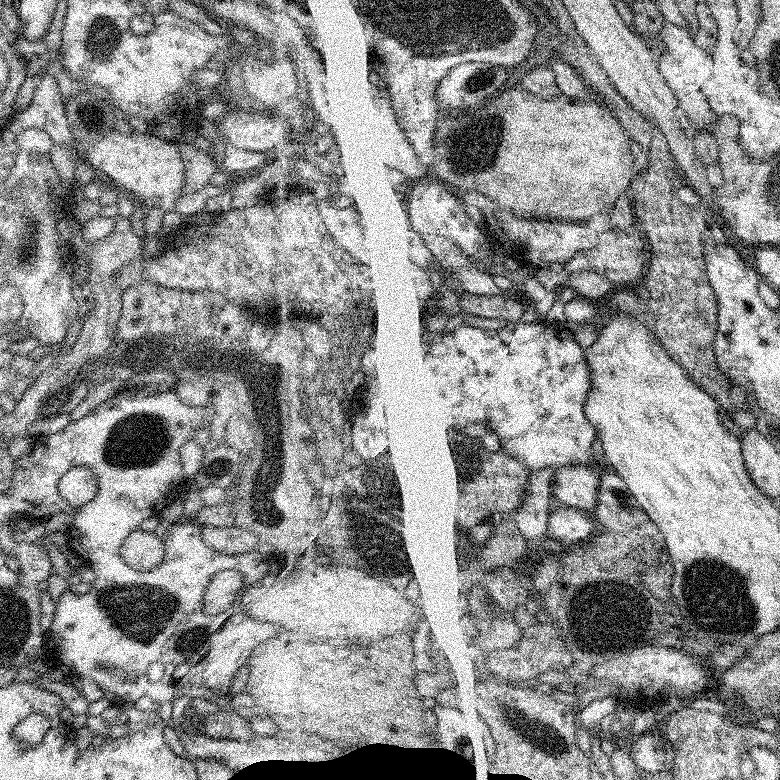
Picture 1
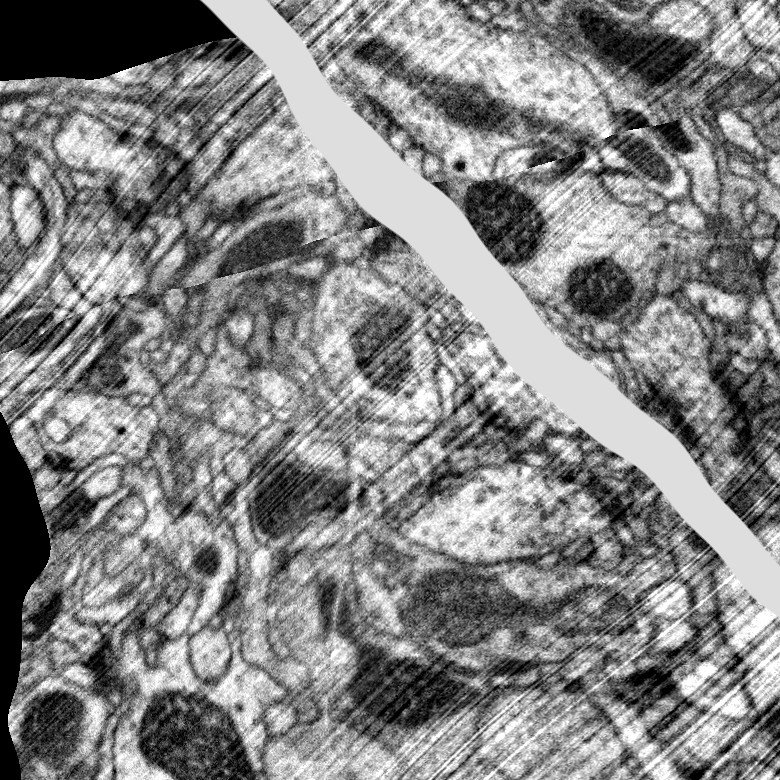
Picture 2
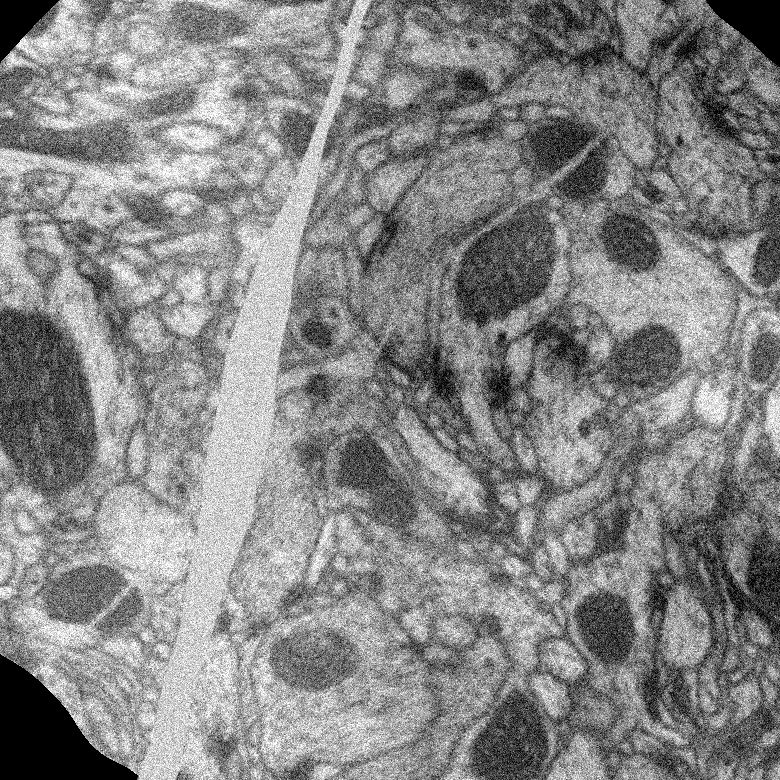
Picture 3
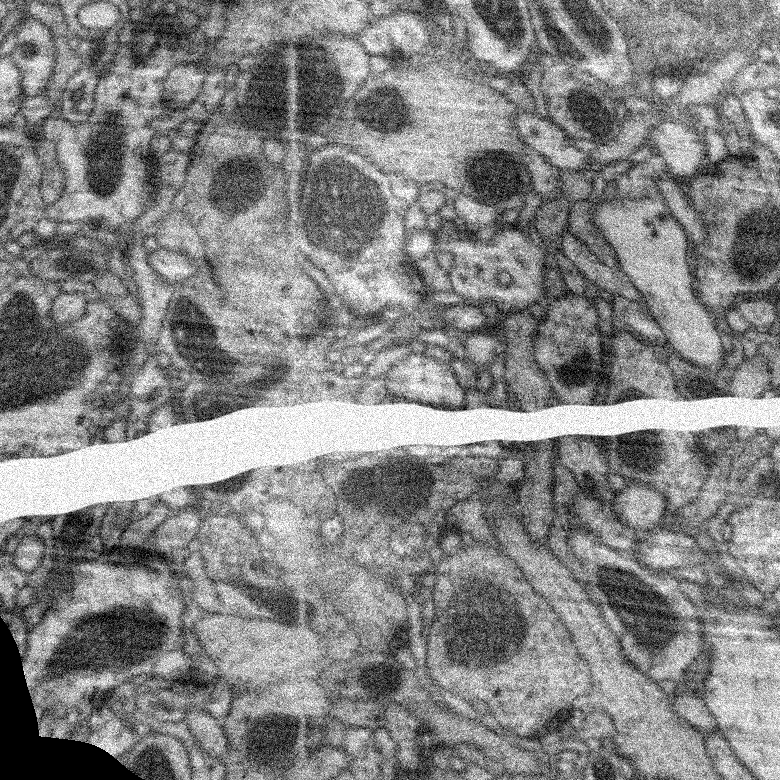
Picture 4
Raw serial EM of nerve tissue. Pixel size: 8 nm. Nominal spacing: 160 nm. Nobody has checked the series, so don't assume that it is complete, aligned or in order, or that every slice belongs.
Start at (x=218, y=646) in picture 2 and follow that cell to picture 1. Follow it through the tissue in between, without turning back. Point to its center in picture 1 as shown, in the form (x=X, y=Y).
(x=142, y=551)

